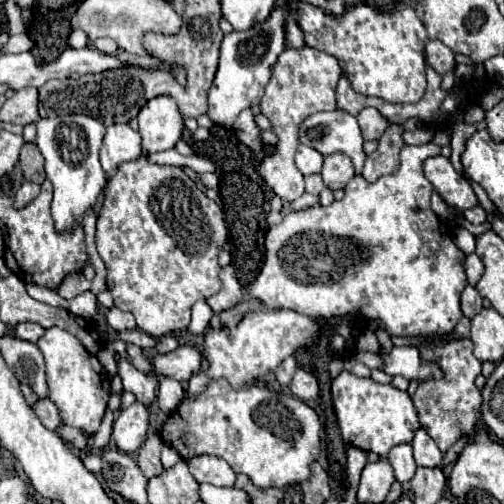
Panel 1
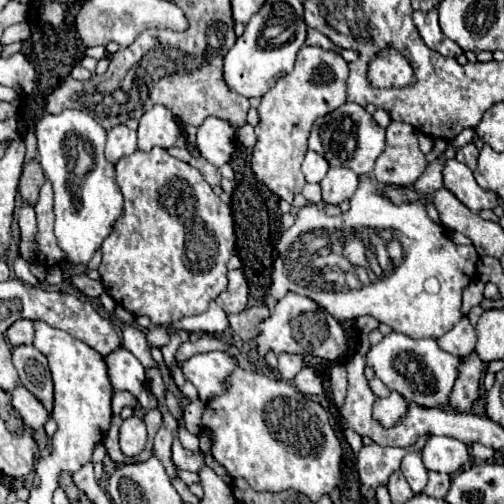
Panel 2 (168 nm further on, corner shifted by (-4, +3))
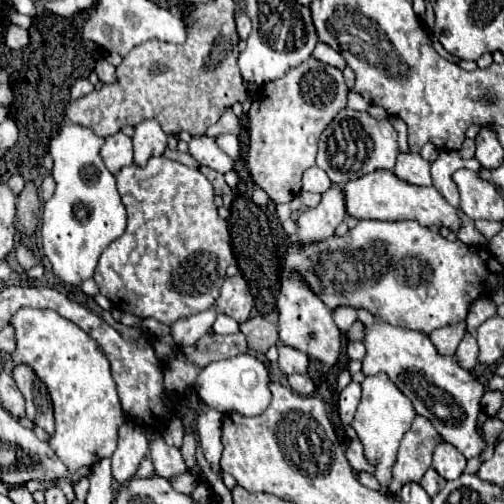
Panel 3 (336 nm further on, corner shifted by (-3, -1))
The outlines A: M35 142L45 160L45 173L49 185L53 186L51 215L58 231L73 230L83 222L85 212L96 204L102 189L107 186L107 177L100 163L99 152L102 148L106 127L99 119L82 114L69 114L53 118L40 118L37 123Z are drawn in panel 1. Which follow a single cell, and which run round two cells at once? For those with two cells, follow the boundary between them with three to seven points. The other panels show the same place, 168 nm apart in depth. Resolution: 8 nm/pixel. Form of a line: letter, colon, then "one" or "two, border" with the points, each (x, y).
A: one

